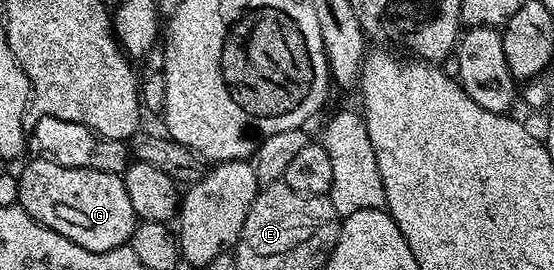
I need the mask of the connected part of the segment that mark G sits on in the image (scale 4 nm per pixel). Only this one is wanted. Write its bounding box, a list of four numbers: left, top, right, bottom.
[18,157,138,251]

